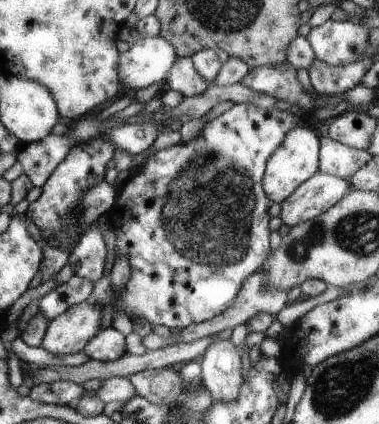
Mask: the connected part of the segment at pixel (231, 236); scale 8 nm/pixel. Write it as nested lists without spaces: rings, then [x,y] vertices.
[[[235,102],[231,109],[227,109],[217,119],[206,123],[197,138],[189,139],[188,143],[181,141],[177,145],[161,149],[153,155],[143,154],[139,158],[139,171],[121,185],[113,208],[106,212],[111,229],[117,235],[116,255],[124,256],[131,269],[125,292],[121,297],[117,297],[118,310],[123,310],[128,315],[138,314],[147,319],[153,327],[163,325],[171,329],[183,330],[191,323],[205,322],[220,315],[234,303],[243,283],[249,278],[249,275],[261,269],[270,255],[271,231],[269,223],[272,218],[267,210],[271,202],[263,190],[262,180],[266,171],[266,164],[269,162],[271,155],[281,146],[289,131],[298,125],[300,125],[300,117],[297,113],[293,114],[286,111],[286,106],[277,105],[274,108],[266,109],[252,104]]]

